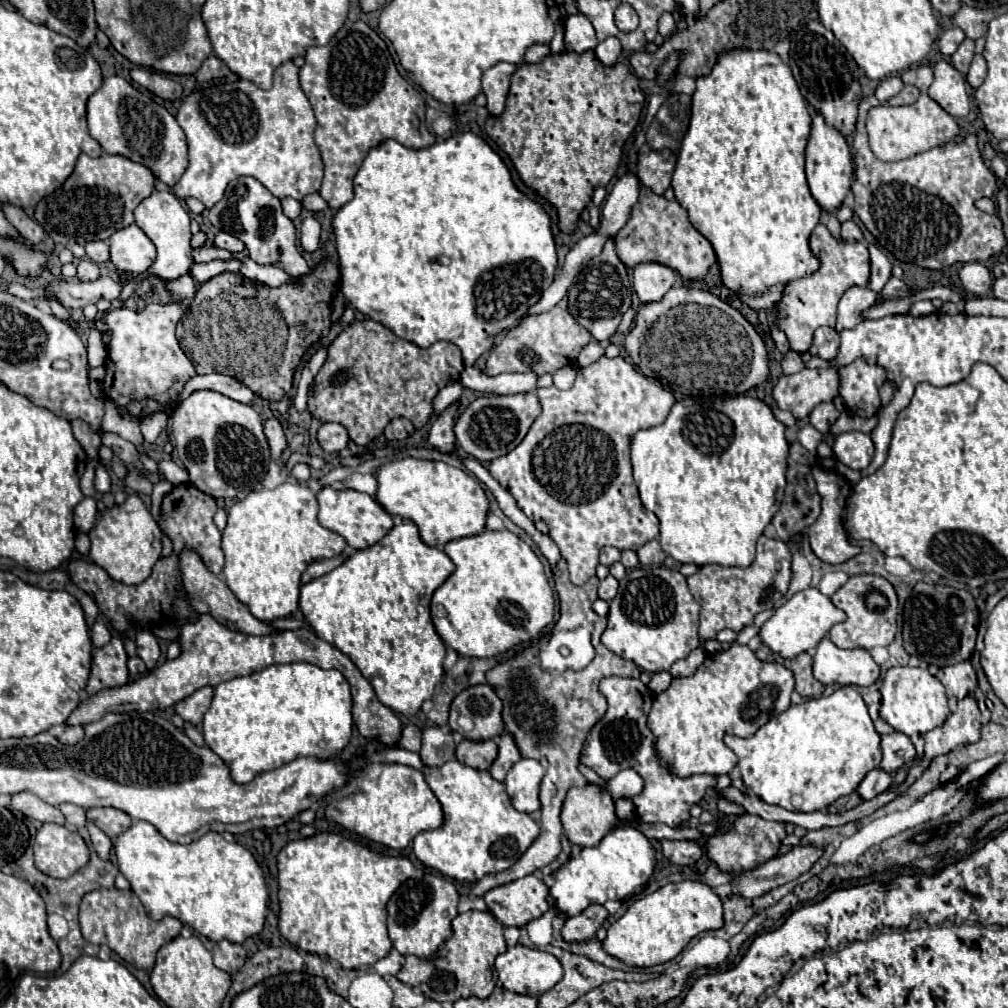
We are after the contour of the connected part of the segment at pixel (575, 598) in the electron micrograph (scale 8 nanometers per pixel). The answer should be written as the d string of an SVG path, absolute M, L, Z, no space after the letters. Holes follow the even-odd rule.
M561 560L555 572L555 588L559 594L561 618L546 637L543 635L540 638L539 650L527 648L519 652L515 658L501 662L487 672L487 682L495 688L495 692L503 700L505 730L515 736L515 742L525 758L539 760L547 771L539 791L541 812L543 812L539 838L511 868L483 876L471 888L469 894L473 896L483 896L487 890L495 886L523 878L557 858L557 854L561 852L559 838L563 834L563 826L561 826L563 800L573 786L587 784L585 776L577 770L579 752L585 742L585 734L589 732L589 726L593 726L593 722L597 722L607 710L607 700L599 692L599 680L605 676L639 678L641 674L641 670L631 660L625 660L609 652L601 644L601 634L607 628L607 618L599 618L591 610L591 604L597 600L597 586L599 586L597 576L589 578L589 582L585 582L583 586L573 586L569 582L567 564ZM565 624L576 624L576 627L565 630Z

